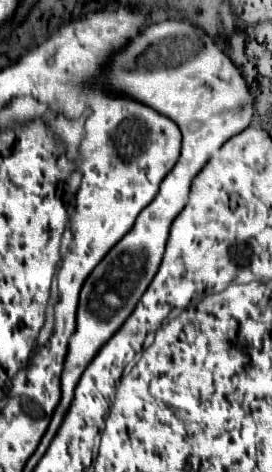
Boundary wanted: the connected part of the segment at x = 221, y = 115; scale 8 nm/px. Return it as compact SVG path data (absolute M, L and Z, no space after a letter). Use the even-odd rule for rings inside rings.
M161 21L147 25L121 53L113 57L105 73L105 83L115 93L129 95L131 99L137 99L139 103L145 103L173 119L183 133L183 149L177 165L163 179L153 203L139 213L133 229L105 255L103 263L95 267L83 285L77 311L77 331L69 343L67 363L63 369L61 403L55 409L47 435L41 439L35 455L47 453L49 443L71 407L75 387L83 371L99 349L125 323L159 271L171 223L187 203L191 181L209 161L213 151L249 127L255 113L255 97L251 95L249 85L237 65L227 53L223 53L213 37L185 21Z

